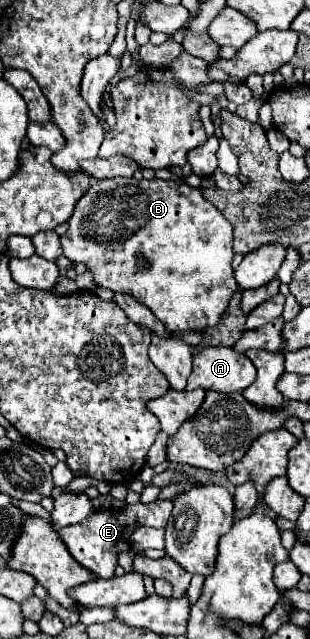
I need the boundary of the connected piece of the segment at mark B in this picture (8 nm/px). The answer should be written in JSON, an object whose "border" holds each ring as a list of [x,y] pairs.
{"border":[[[114,177],[114,179],[94,181],[92,187],[88,189],[88,193],[76,203],[74,215],[70,217],[68,225],[70,225],[70,229],[60,237],[64,255],[70,261],[74,261],[74,263],[84,263],[94,273],[94,283],[96,285],[108,287],[112,291],[122,291],[122,293],[134,295],[138,301],[142,301],[146,307],[152,309],[152,313],[166,325],[166,329],[170,333],[202,331],[206,327],[214,327],[222,319],[222,315],[226,313],[232,295],[240,289],[236,279],[234,279],[234,271],[232,271],[232,259],[234,259],[234,251],[232,251],[232,225],[222,217],[222,213],[218,209],[214,209],[202,197],[202,191],[196,189],[196,187],[188,187],[188,185],[176,183],[176,181],[162,181],[162,179],[152,179],[152,181],[142,179],[142,181],[136,181],[134,177]]]}

